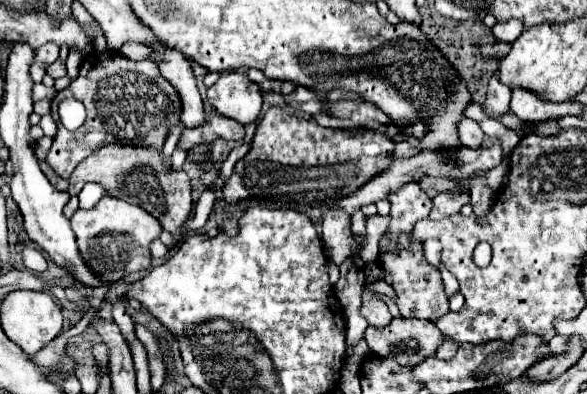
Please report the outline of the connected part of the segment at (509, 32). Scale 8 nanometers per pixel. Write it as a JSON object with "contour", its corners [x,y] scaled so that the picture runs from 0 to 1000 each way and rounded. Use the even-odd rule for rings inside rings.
{"contour":[[[867,48],[864,58],[843,58],[843,69],[836,79],[850,104],[874,109],[891,79],[898,79],[898,69],[891,69],[891,58],[877,53],[877,48]]]}

